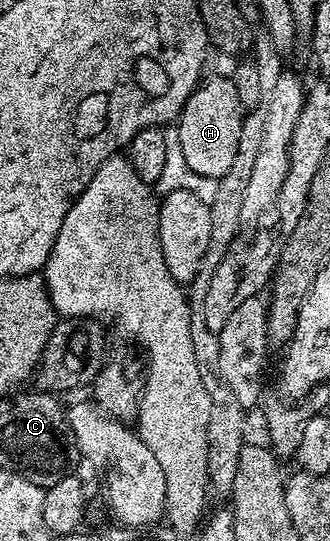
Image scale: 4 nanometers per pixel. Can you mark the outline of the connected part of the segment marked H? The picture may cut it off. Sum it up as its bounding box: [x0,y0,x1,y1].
[177,76,245,179]

